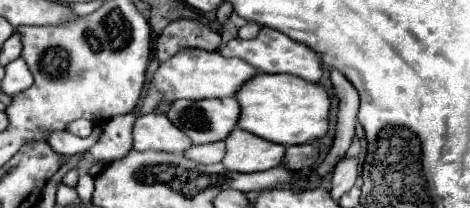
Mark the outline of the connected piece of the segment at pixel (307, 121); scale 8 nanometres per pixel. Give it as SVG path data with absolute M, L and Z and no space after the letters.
M256 74L238 88L234 98L240 104L238 128L276 144L306 144L328 132L330 96L324 86L300 80L290 74Z

